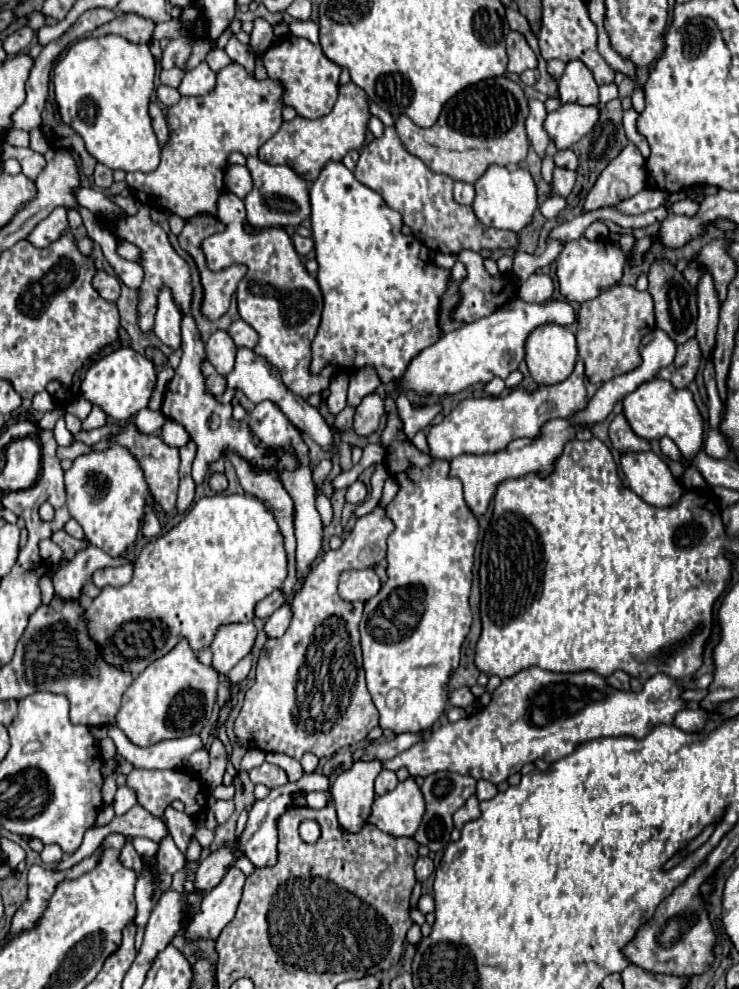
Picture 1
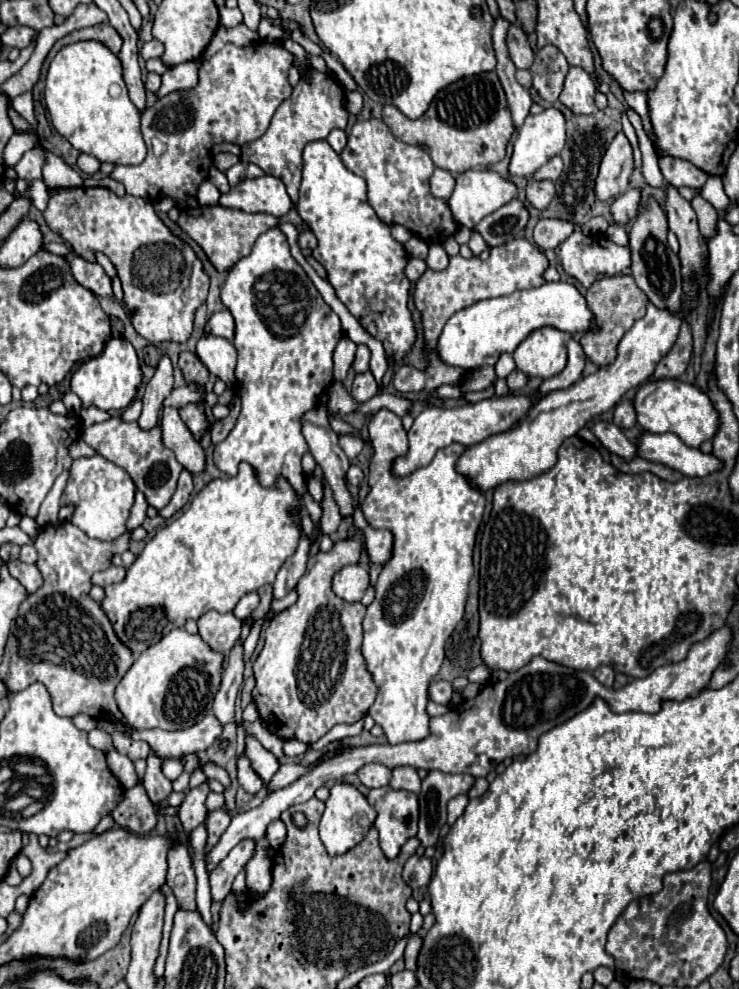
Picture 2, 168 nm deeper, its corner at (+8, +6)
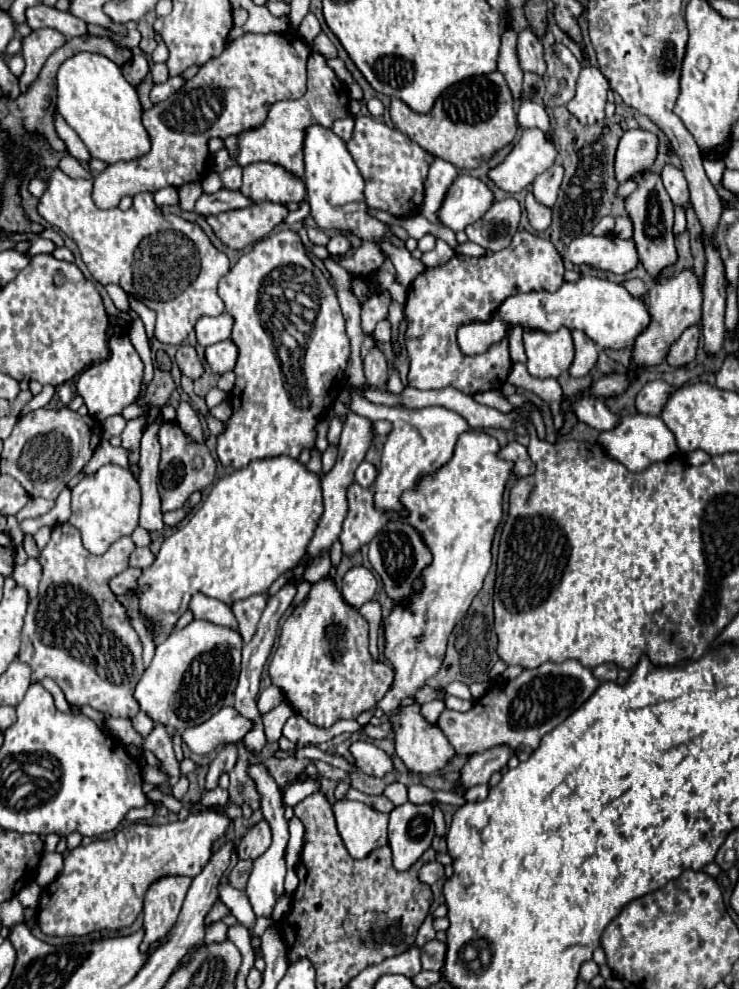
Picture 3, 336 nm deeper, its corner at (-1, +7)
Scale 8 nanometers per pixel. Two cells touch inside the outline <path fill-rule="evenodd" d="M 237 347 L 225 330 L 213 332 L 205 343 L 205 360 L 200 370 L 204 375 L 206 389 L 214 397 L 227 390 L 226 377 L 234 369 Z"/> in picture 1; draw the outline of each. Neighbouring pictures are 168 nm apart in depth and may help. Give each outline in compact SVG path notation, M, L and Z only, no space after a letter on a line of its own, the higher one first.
M225 330L213 332L205 343L205 359L224 377L234 369L236 353L236 344Z
M206 359L201 363L200 370L202 375L204 375L208 392L213 394L214 397L222 396L227 390L226 377L218 374L214 366Z

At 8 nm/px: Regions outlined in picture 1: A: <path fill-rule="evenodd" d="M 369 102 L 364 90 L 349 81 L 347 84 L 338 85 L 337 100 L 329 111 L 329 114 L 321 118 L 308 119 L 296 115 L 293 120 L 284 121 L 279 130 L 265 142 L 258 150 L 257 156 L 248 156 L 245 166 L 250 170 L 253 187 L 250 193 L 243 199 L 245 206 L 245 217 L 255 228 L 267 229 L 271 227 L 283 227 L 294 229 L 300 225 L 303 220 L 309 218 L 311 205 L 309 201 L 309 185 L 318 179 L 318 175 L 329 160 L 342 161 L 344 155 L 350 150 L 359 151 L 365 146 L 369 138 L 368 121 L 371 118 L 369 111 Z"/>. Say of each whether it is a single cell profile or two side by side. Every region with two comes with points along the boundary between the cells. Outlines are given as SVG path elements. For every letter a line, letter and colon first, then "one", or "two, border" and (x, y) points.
A: two, border (256, 157), (271, 164), (289, 165), (309, 184)

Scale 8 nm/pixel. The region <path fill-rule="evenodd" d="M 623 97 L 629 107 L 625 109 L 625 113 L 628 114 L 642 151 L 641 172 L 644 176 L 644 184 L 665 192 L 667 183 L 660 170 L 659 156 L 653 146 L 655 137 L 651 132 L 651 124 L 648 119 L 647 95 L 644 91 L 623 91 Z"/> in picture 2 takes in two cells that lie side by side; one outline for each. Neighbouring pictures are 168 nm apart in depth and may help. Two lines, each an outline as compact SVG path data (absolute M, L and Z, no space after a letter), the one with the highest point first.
M623 91L623 97L628 107L634 109L641 116L646 134L648 134L650 141L655 143L655 137L651 132L651 124L648 119L647 95L644 91Z
M630 107L625 109L625 113L628 114L628 118L638 137L640 150L642 151L643 164L641 172L644 176L644 184L647 184L654 189L661 189L661 191L665 192L667 183L665 183L664 176L660 170L658 161L659 156L657 156L653 142L650 141L648 134L646 134L641 116Z

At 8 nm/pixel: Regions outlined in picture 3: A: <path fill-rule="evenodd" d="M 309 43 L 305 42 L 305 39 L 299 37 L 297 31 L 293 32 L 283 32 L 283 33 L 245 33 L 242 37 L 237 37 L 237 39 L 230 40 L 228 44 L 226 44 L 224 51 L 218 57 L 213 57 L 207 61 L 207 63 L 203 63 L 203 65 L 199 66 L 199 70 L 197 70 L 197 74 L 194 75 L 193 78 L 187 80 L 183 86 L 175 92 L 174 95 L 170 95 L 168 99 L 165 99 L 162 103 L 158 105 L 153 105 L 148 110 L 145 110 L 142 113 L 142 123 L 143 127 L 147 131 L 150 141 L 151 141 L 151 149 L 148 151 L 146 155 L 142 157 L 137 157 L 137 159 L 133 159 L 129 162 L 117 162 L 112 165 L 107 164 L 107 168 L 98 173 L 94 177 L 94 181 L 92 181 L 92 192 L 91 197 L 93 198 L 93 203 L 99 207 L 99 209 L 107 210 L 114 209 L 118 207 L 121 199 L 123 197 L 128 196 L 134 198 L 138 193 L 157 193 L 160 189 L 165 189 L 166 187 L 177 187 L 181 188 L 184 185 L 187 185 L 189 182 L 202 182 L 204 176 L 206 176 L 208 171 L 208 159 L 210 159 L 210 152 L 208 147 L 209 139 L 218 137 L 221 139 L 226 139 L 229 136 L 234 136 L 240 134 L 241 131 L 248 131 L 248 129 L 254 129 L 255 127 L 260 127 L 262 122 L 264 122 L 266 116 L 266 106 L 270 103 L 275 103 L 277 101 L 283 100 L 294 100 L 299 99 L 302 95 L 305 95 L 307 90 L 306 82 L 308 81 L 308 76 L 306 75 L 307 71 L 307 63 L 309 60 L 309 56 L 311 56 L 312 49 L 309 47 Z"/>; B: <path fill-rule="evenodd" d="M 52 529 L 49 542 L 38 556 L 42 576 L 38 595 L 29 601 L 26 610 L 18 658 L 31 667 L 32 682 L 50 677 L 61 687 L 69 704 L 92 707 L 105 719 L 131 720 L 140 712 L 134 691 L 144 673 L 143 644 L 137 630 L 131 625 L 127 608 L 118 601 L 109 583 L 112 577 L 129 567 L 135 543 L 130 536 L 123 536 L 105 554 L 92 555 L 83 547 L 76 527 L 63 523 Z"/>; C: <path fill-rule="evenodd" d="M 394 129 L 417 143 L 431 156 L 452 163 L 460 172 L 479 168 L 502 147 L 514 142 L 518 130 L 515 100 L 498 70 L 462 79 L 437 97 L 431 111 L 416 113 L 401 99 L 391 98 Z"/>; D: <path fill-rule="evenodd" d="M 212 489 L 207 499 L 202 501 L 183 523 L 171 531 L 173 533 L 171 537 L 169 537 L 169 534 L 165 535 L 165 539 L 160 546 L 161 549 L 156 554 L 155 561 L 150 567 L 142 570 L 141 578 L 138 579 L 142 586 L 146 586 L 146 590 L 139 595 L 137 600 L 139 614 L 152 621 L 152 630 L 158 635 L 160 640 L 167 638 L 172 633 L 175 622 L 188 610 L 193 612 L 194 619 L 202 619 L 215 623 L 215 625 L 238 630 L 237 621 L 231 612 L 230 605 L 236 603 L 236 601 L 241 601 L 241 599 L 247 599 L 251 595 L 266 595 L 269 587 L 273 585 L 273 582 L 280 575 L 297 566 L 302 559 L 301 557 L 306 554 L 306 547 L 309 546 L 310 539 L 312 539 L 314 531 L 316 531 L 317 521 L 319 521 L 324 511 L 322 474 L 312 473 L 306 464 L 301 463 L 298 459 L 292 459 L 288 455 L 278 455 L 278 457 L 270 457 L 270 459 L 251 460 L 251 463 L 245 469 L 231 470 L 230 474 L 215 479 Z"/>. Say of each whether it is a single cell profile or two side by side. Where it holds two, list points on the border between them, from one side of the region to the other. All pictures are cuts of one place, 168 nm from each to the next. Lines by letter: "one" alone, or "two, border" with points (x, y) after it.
A: one
B: one
C: one
D: two, border (229, 606), (218, 598), (197, 592), (188, 601), (188, 609)

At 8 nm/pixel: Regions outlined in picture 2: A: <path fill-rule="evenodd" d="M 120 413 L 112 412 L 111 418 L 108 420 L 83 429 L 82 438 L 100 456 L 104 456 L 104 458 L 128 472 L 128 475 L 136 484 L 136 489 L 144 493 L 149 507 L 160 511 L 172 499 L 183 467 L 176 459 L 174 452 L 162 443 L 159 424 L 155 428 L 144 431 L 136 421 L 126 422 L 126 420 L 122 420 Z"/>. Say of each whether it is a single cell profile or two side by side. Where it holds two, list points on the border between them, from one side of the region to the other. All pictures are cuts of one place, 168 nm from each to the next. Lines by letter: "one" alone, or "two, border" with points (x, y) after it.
A: one

